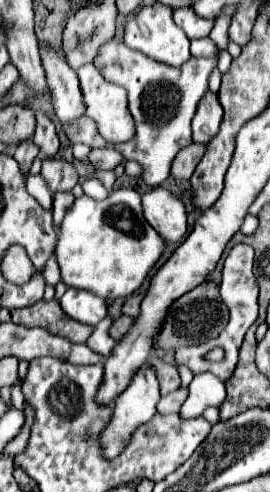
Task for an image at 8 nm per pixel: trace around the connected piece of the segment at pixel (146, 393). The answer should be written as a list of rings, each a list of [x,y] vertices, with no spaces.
[[[145,363],[143,367],[139,367],[139,373],[135,373],[135,377],[131,379],[131,385],[121,393],[121,397],[115,399],[115,415],[113,415],[109,427],[105,429],[105,433],[101,435],[101,443],[105,447],[105,453],[103,453],[105,457],[109,457],[109,459],[117,457],[123,451],[131,433],[139,425],[147,423],[157,413],[155,405],[159,403],[159,399],[161,399],[161,395],[159,395],[159,381],[155,375],[155,367],[151,363]]]

